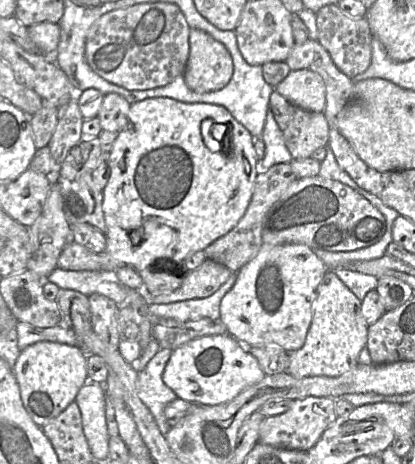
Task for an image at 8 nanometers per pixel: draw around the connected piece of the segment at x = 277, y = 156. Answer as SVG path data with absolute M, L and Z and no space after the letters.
M270 108L266 114L261 138L265 145L265 151L263 158L258 160L258 173L259 171L266 171L275 164L291 163L293 157L285 145L282 131L280 130Z

